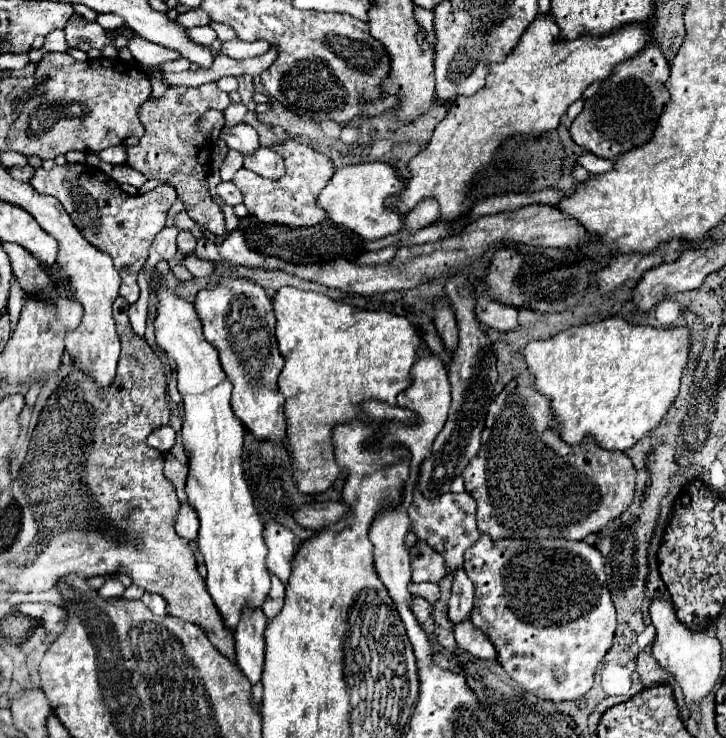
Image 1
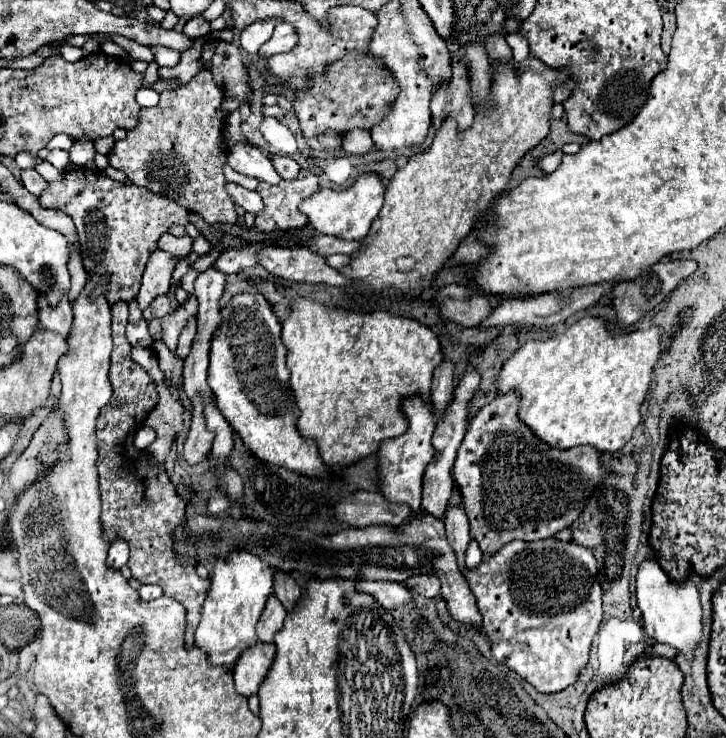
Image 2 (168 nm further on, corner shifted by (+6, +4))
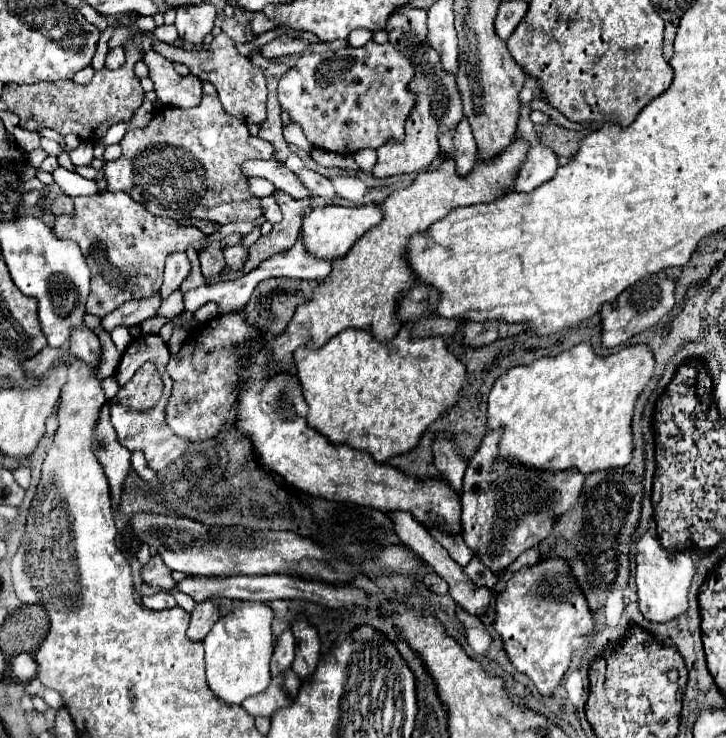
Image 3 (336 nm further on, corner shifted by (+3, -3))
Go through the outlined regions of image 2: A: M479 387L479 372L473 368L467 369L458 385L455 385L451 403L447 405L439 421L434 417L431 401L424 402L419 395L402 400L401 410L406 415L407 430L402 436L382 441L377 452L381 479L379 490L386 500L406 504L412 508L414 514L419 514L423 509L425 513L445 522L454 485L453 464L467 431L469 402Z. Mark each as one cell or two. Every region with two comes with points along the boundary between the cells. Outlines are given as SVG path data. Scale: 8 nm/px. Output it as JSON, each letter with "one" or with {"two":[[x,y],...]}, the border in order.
{"A":{"two":[[437,421],[431,437],[433,456],[422,477],[421,508]]}}

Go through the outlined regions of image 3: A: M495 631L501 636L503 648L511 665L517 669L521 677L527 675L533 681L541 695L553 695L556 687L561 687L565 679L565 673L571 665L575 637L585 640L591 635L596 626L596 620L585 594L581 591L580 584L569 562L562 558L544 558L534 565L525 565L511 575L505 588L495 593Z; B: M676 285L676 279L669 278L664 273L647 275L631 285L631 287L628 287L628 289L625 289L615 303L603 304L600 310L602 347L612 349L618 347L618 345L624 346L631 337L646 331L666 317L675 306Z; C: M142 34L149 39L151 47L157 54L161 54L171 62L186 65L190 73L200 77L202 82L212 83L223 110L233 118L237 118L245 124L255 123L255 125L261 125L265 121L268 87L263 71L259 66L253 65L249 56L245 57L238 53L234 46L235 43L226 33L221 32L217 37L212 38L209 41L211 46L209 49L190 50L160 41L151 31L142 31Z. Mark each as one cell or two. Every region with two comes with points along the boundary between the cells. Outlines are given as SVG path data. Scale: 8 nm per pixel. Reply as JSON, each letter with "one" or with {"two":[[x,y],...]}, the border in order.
{"A":"one","B":"one","C":"one"}

